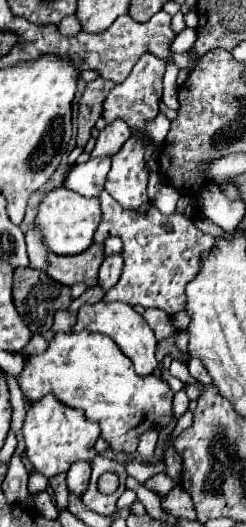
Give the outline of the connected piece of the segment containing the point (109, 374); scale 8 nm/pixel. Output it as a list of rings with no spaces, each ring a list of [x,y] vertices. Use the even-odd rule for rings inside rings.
[[[80,331],[80,333],[56,333],[52,341],[48,343],[48,349],[40,355],[32,355],[26,359],[22,373],[16,377],[18,385],[26,397],[28,403],[36,403],[42,397],[46,397],[50,391],[54,397],[60,397],[60,401],[72,409],[82,409],[90,421],[98,421],[102,429],[102,437],[110,443],[114,451],[124,451],[126,455],[132,455],[138,447],[138,437],[150,429],[162,429],[172,419],[172,397],[168,383],[164,379],[158,379],[156,375],[140,377],[132,369],[132,361],[120,353],[118,345],[100,333]]]

